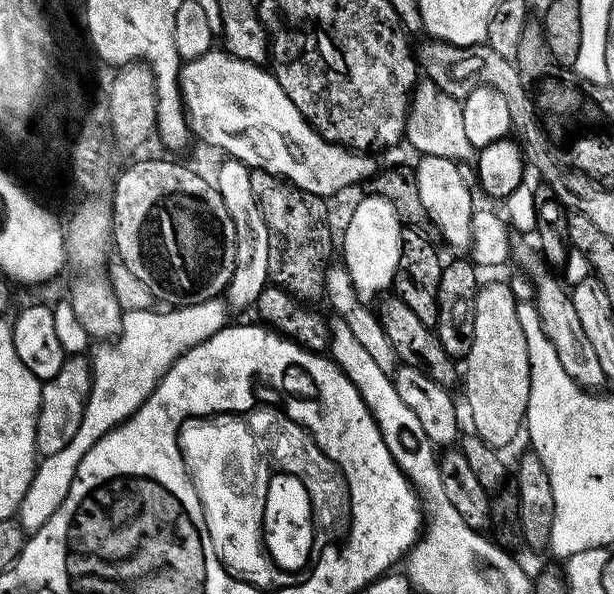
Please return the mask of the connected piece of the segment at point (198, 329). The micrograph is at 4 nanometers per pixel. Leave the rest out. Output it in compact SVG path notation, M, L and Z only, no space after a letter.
M222 297L210 298L201 304L150 310L128 310L124 313L119 335L110 344L99 344L90 355L91 391L85 404L85 416L81 416L81 428L73 440L57 452L57 456L42 459L35 467L35 475L19 505L17 521L24 531L40 530L61 508L69 488L73 488L73 476L77 476L77 464L113 427L120 426L126 418L155 390L155 385L166 376L167 370L186 350L193 349L209 336L228 325L223 315L225 302Z

